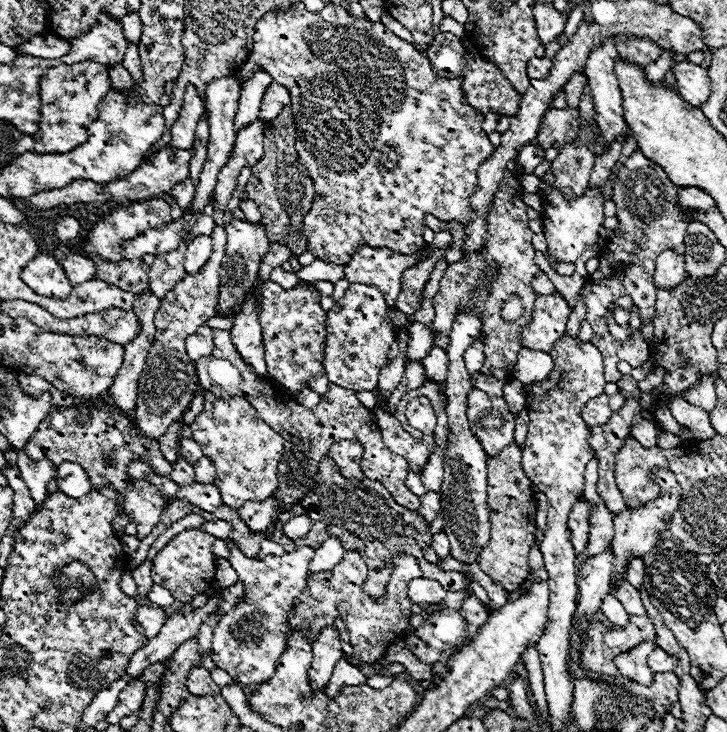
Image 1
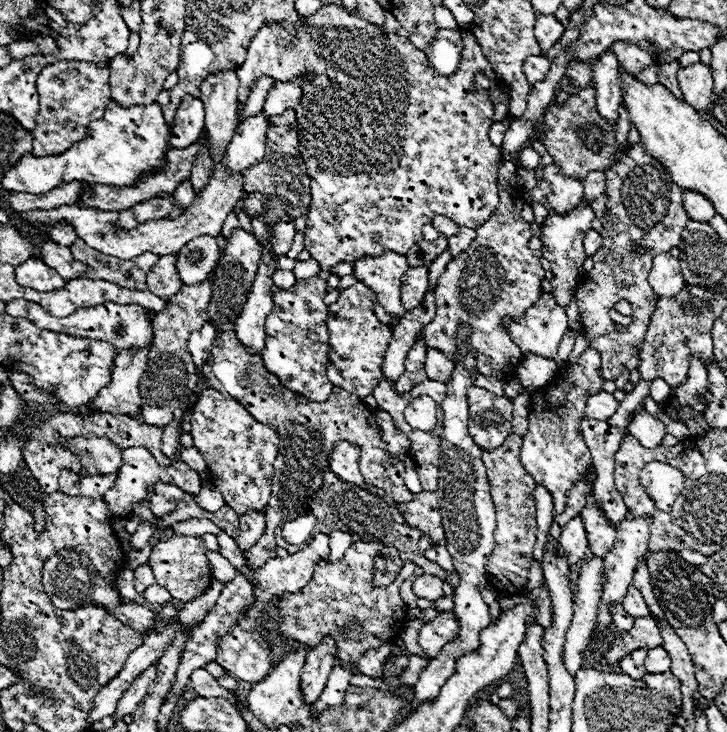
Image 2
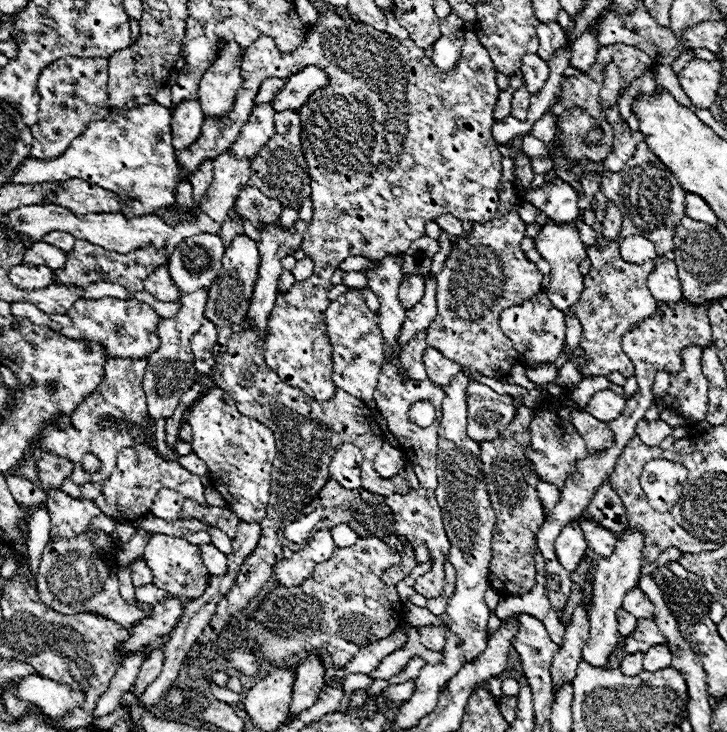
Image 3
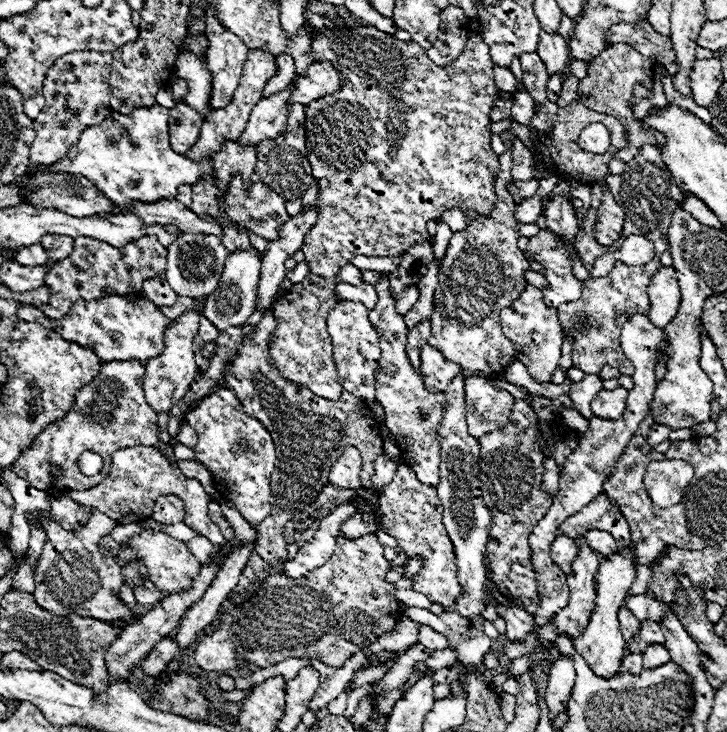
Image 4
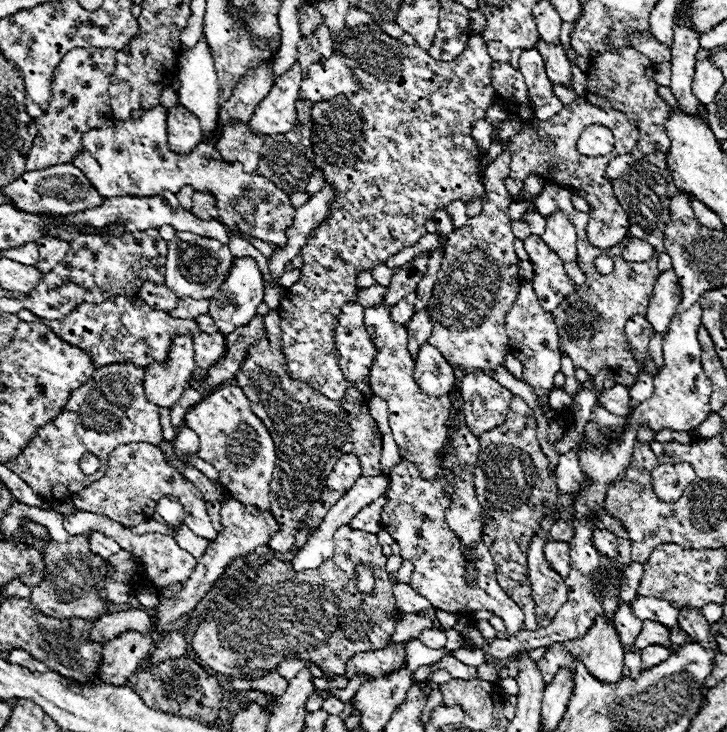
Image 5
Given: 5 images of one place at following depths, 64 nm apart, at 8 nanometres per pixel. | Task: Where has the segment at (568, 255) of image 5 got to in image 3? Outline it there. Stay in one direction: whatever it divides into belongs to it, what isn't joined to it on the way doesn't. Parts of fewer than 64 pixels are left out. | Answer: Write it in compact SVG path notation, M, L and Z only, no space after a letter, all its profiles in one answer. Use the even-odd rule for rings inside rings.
M560 178L526 192L524 200L540 208L556 224L572 222L572 218L576 220L578 216L578 192Z

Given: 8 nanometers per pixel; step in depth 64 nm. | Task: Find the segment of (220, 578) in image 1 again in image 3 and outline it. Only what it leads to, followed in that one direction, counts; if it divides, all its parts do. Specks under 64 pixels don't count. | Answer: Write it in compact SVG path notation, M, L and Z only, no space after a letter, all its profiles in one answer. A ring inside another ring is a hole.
M202 544L200 550L202 550L204 566L208 568L208 572L212 576L224 576L224 574L228 574L228 558L220 550L216 550L214 546L208 546L208 544Z

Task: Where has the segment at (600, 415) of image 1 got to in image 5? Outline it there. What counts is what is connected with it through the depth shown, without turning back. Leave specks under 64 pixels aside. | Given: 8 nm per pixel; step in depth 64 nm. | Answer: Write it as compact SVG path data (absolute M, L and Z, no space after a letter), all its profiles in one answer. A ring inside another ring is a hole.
M616 384L614 388L602 392L602 396L596 400L598 406L606 408L608 412L616 414L616 416L626 416L630 410L630 396L628 396L628 388L622 384Z

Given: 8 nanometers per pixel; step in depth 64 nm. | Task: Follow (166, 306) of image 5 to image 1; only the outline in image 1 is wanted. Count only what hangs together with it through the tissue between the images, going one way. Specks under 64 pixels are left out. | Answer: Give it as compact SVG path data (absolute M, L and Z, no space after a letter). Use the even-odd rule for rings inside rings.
M184 240L176 250L156 256L148 278L150 278L150 290L158 298L164 298L166 292L170 292L174 288L174 284L186 274L186 270L184 270L184 252L186 252L190 242L192 240Z

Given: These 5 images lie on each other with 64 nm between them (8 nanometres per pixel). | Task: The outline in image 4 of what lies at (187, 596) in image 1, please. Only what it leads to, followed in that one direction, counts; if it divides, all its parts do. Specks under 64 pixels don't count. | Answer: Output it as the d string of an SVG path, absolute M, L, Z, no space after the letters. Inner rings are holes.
M142 530L142 534L128 540L128 546L132 546L136 550L138 558L144 560L148 574L150 574L150 582L166 594L178 594L178 592L190 590L196 574L200 574L200 568L202 568L200 560L188 550L188 546L184 546L184 542L172 538L164 532Z

